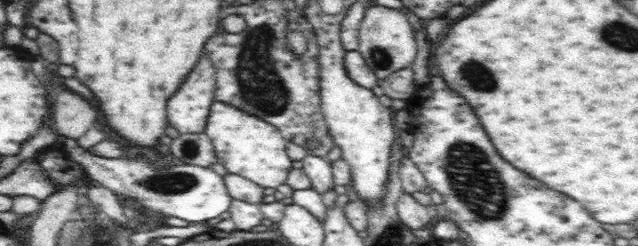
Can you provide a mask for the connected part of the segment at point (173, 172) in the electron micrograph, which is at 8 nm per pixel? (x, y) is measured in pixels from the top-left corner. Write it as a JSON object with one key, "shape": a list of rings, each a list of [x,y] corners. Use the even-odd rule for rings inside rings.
{"shape":[[[74,138],[64,140],[64,147],[76,162],[80,162],[84,169],[88,170],[88,176],[92,180],[106,186],[118,196],[138,202],[142,208],[146,208],[152,214],[174,216],[174,218],[188,220],[189,223],[204,222],[224,214],[233,199],[224,184],[223,176],[210,167],[204,168],[184,163],[182,166],[154,168],[144,160],[128,160],[126,157],[106,158],[90,153]]]}

